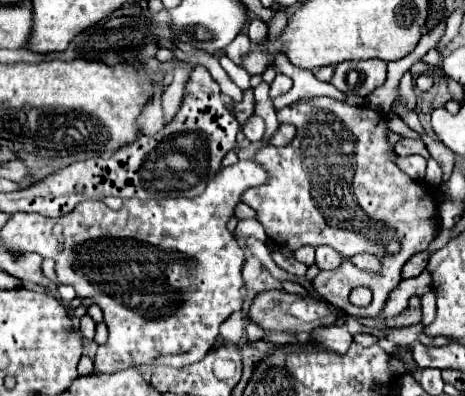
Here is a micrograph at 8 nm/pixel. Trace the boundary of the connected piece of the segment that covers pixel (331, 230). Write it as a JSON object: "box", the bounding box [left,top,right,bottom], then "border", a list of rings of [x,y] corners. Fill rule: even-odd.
{"box":[240,97,438,317],"border":[[[312,97],[300,99],[278,111],[278,121],[294,125],[296,137],[284,147],[262,145],[262,149],[256,151],[254,161],[264,165],[264,169],[268,171],[268,181],[264,185],[246,189],[240,201],[244,201],[256,211],[256,219],[262,223],[268,239],[272,239],[276,245],[284,249],[286,247],[294,252],[302,245],[312,245],[312,241],[318,241],[316,245],[334,247],[344,257],[344,263],[336,271],[318,273],[312,279],[312,289],[322,299],[340,307],[352,317],[378,317],[388,299],[388,293],[402,281],[400,273],[404,263],[412,255],[426,251],[432,239],[436,237],[438,211],[434,195],[430,195],[430,191],[420,183],[414,183],[414,179],[410,179],[396,167],[394,161],[390,161],[390,155],[394,155],[394,147],[386,139],[388,125],[382,113],[376,113],[364,105],[352,107],[332,97]],[[356,253],[376,255],[382,261],[382,275],[372,275],[356,269],[350,263],[350,257]],[[358,285],[366,285],[374,293],[374,299],[366,309],[354,307],[348,299],[350,291]]]}

